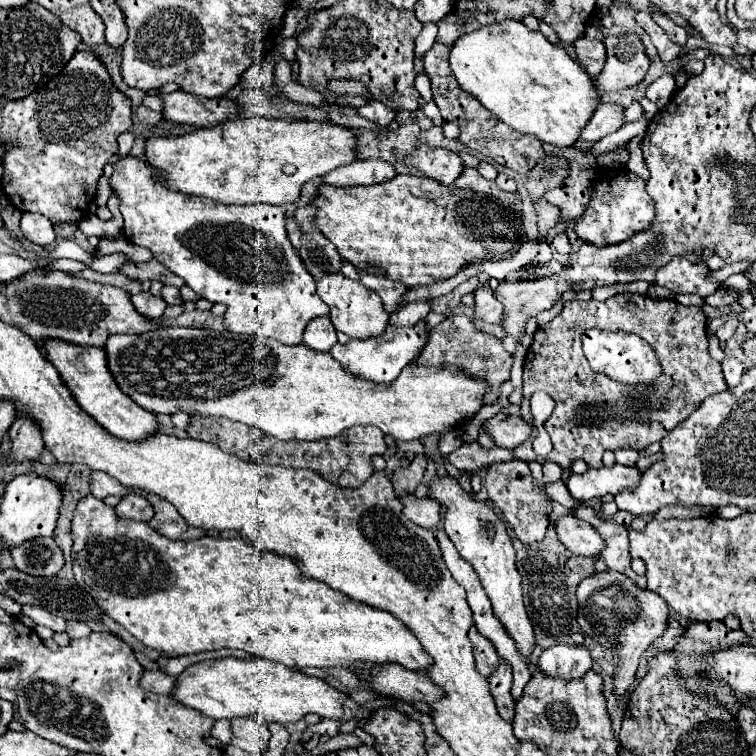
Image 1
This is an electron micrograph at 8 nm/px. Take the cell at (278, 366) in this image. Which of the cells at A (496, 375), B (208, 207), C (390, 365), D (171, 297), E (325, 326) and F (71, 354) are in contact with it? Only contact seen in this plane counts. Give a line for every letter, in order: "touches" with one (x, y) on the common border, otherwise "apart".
A: touches (461, 371)
B: touches (264, 336)
C: touches (364, 379)
D: apart
E: touches (315, 350)
F: touches (120, 387)

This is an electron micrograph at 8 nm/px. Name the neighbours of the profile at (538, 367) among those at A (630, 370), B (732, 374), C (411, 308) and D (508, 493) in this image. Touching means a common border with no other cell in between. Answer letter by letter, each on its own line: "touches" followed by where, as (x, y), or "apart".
A: touches (628, 332)
B: touches (723, 376)
C: apart
D: touches (555, 463)

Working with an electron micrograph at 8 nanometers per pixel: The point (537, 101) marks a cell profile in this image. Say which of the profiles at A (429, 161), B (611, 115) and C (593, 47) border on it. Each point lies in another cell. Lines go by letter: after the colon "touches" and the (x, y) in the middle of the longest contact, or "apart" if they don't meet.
A: apart
B: touches (588, 121)
C: touches (585, 70)

